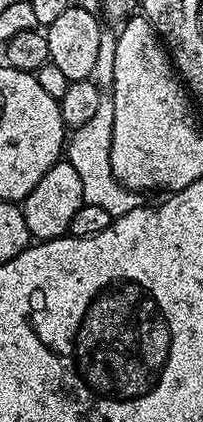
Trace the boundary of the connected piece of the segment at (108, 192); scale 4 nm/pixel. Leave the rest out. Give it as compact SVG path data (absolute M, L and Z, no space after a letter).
M107 83L100 88L101 103L97 111L81 127L77 127L65 145L65 159L77 171L81 179L81 191L84 202L93 207L102 207L109 211L114 219L129 211L140 208L140 194L133 189L127 189L113 175L111 166L111 144L113 143L113 91L115 86Z

